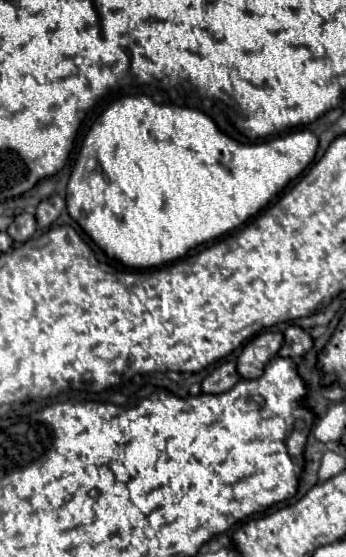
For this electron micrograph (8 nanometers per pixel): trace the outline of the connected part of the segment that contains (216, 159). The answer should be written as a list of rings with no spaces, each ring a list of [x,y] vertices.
[[[141,95],[141,97],[121,97],[117,101],[110,104],[109,109],[99,115],[99,119],[93,123],[93,127],[89,129],[83,147],[79,151],[79,159],[71,171],[69,183],[67,183],[67,211],[69,215],[79,223],[79,227],[93,239],[93,243],[105,251],[107,257],[117,259],[119,263],[127,265],[127,267],[135,267],[135,269],[151,269],[151,267],[159,267],[163,263],[181,259],[189,249],[205,243],[205,241],[213,241],[219,235],[237,229],[239,225],[243,225],[249,217],[257,215],[283,187],[287,187],[287,183],[291,183],[291,179],[299,177],[299,173],[313,161],[317,153],[317,137],[315,133],[303,129],[303,131],[295,131],[289,133],[285,137],[279,137],[279,141],[269,141],[269,143],[255,143],[255,145],[241,145],[237,141],[233,141],[231,137],[227,137],[225,133],[221,133],[217,129],[217,125],[201,111],[195,109],[187,109],[187,107],[169,107],[169,105],[155,105],[149,97]]]

